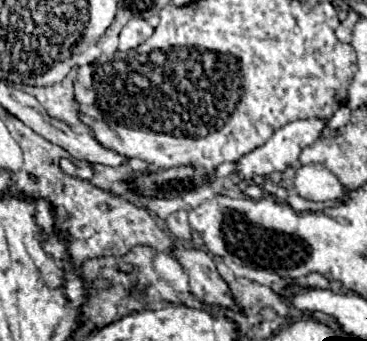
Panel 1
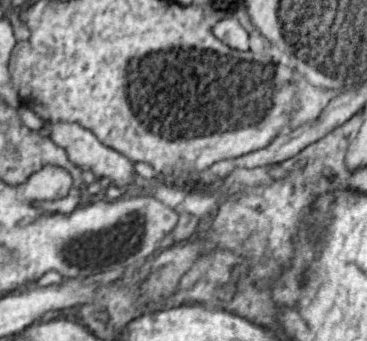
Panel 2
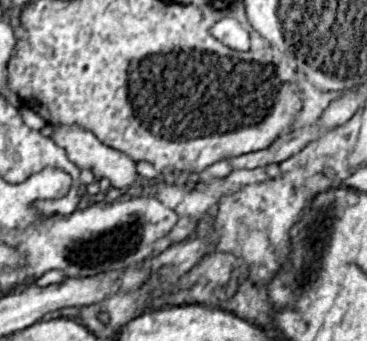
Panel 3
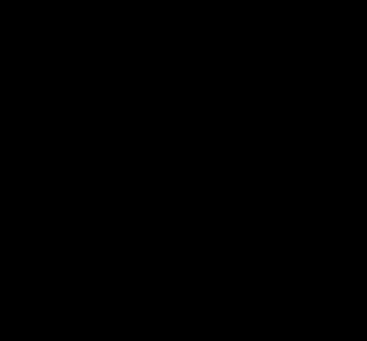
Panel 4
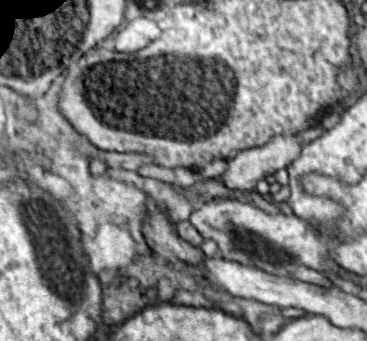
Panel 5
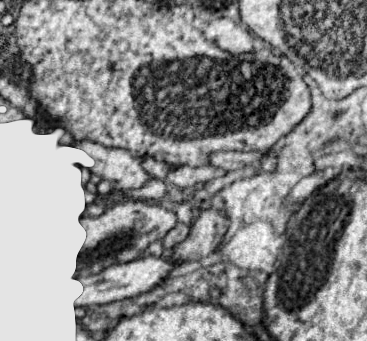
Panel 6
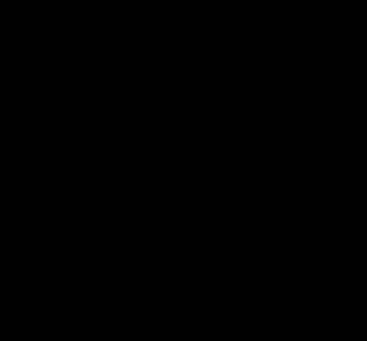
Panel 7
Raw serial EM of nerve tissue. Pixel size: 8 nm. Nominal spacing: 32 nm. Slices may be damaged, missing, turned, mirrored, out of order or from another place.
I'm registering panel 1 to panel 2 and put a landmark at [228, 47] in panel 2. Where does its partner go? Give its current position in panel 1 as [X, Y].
[138, 47]

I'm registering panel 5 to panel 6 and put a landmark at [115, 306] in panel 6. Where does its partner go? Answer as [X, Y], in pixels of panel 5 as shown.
[251, 306]

